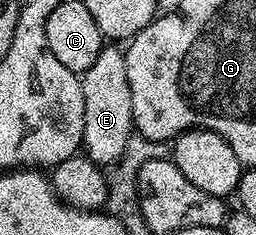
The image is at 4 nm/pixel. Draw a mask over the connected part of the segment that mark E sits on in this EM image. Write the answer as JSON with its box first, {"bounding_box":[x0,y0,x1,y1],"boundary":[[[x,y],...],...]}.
{"bounding_box":[80,45,135,165],"boundary":[[[118,45],[103,46],[100,57],[92,61],[88,70],[81,72],[80,78],[84,93],[84,153],[93,163],[113,165],[121,159],[130,136],[135,134],[132,89],[128,89],[128,69],[123,48]]]}

